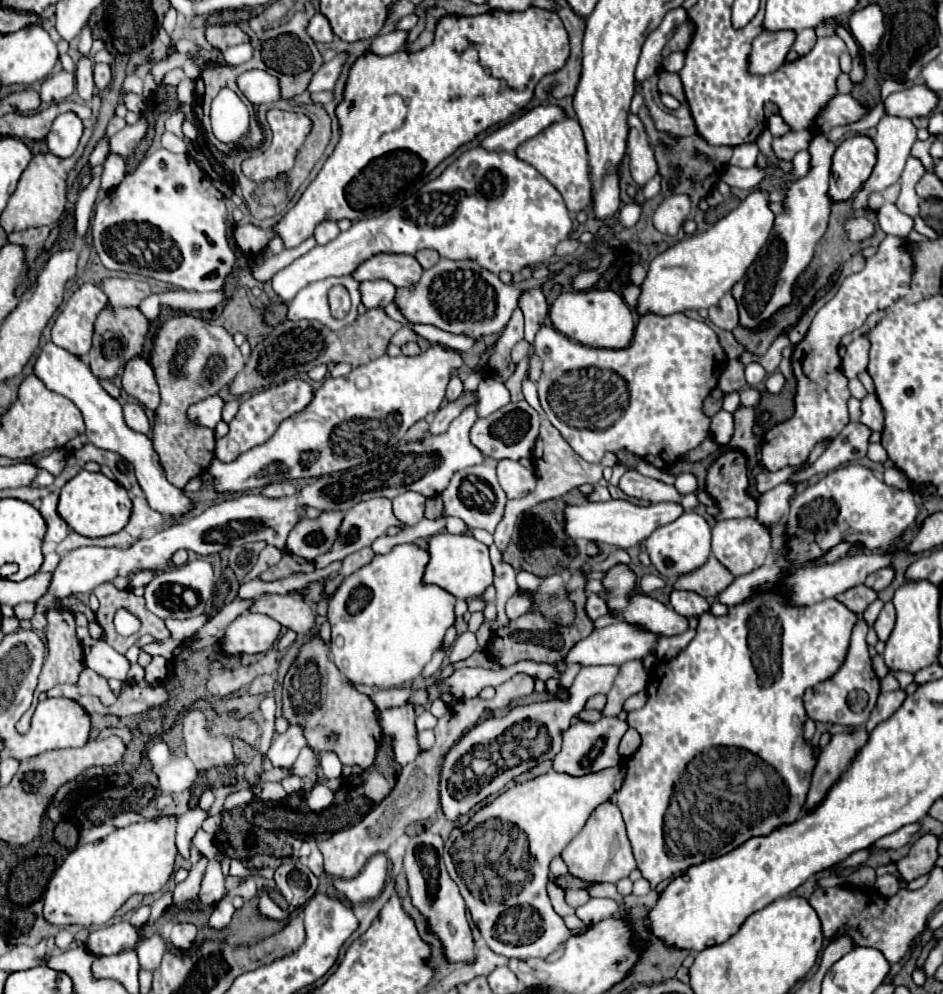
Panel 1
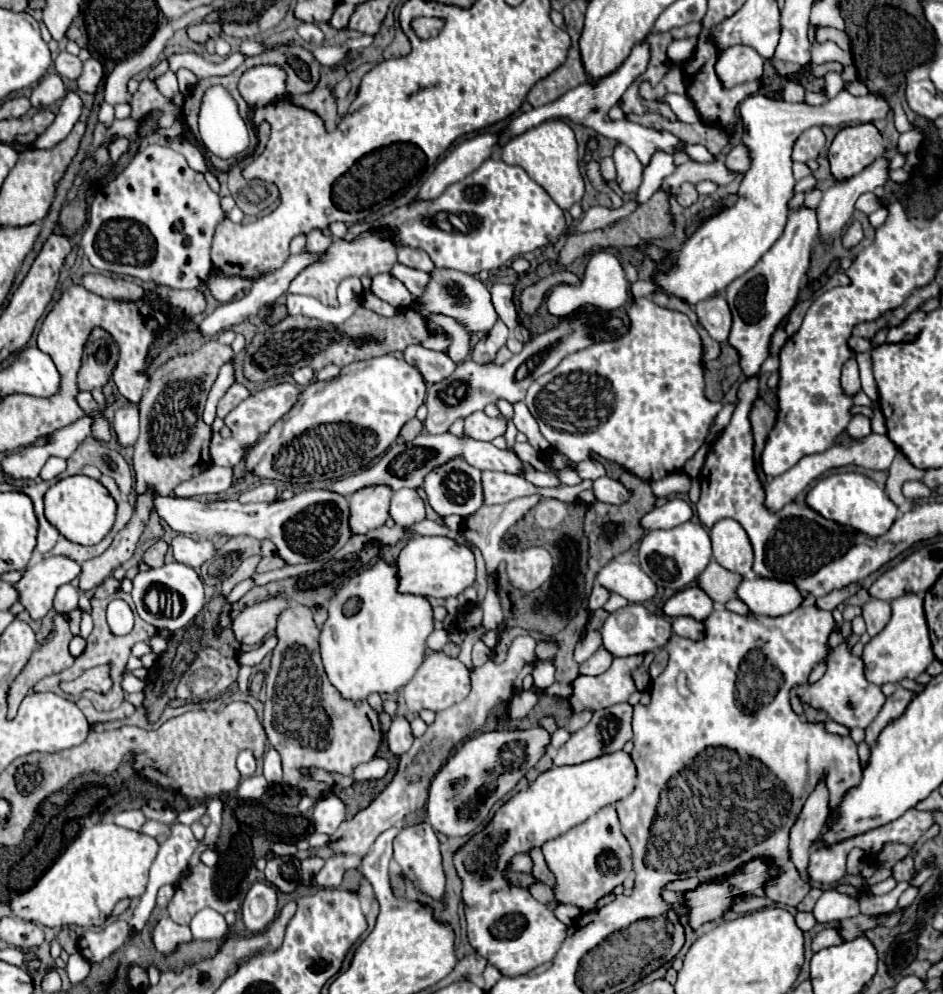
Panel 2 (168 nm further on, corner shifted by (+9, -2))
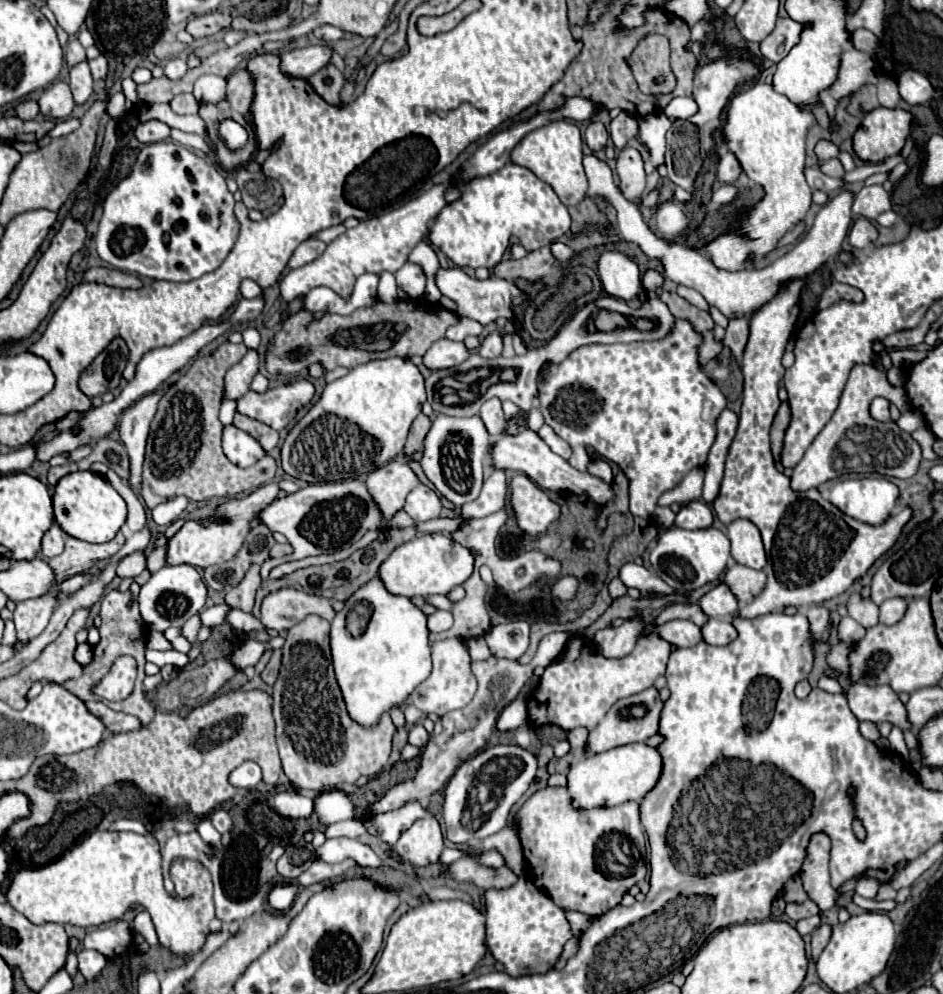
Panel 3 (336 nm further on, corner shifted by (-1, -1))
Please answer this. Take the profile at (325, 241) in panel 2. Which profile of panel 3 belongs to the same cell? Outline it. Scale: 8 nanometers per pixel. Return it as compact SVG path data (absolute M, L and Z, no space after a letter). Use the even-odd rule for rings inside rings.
M308 238L306 242L302 242L302 244L294 250L294 254L292 254L288 266L290 266L290 268L300 268L300 266L304 266L304 264L316 260L324 250L326 250L326 244L324 244L322 240L318 240L318 238Z

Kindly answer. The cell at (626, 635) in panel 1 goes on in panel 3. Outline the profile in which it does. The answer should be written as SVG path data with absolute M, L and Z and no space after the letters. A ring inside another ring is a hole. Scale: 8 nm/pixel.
M670 620L664 626L658 626L654 630L648 622L644 634L650 634L650 632L658 632L660 638L664 638L666 642L670 642L672 646L678 646L678 648L690 648L690 646L696 646L702 642L700 626L696 626L690 620Z

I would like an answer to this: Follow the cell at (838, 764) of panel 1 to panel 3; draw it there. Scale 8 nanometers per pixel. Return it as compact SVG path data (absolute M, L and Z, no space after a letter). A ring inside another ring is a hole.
M814 834L808 846L806 862L800 870L800 878L808 898L816 902L822 912L830 910L836 904L836 890L830 886L828 876L828 854L830 838L826 838L826 834Z

